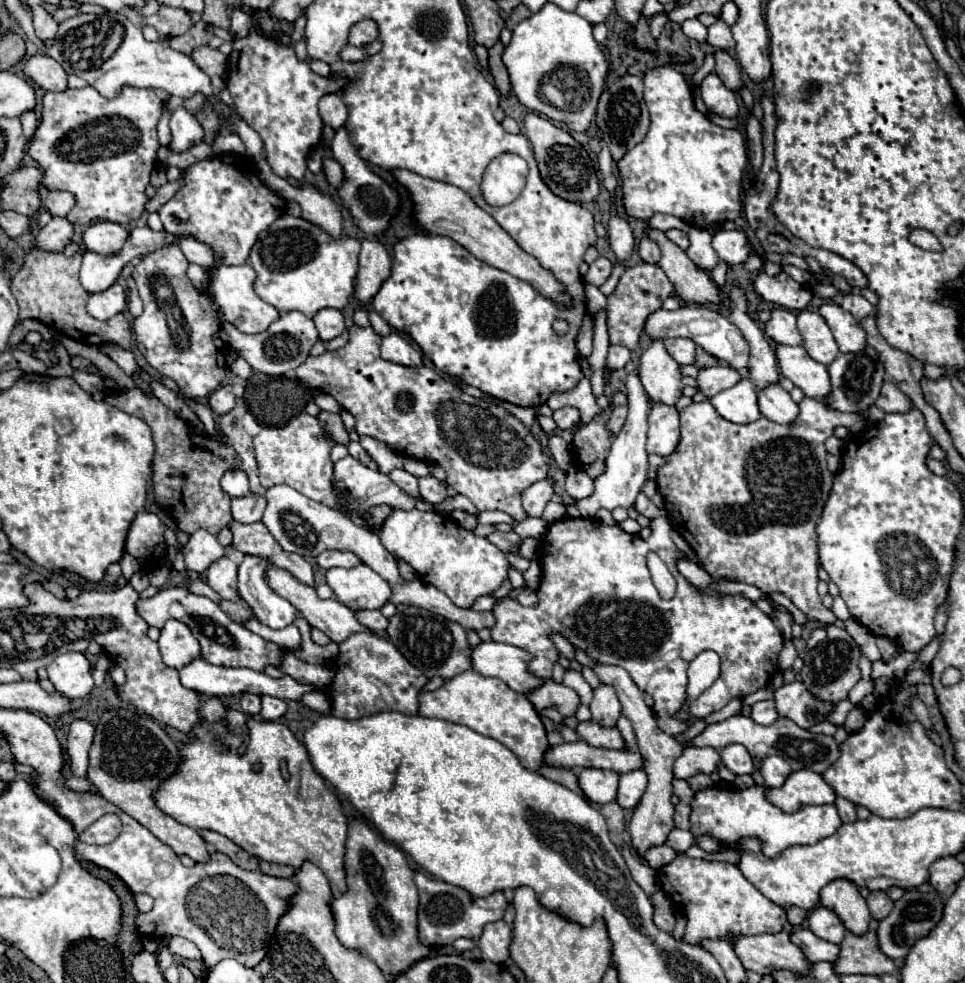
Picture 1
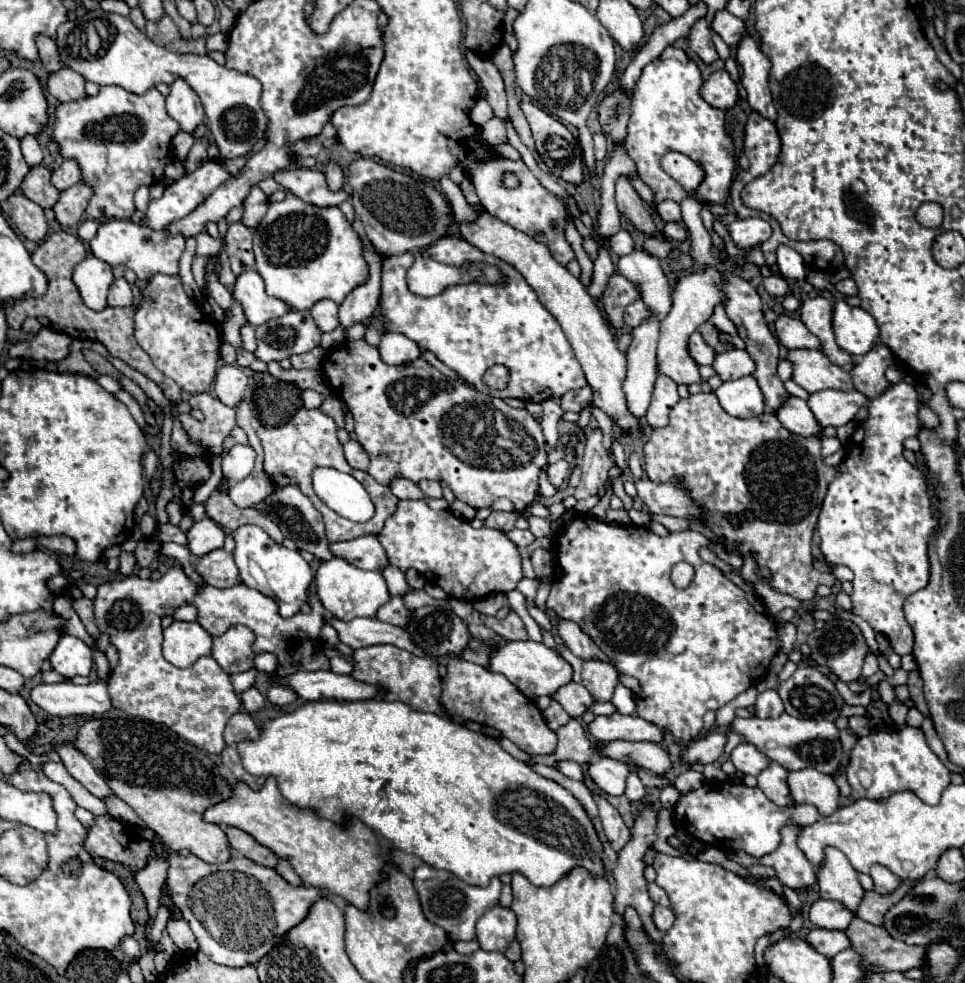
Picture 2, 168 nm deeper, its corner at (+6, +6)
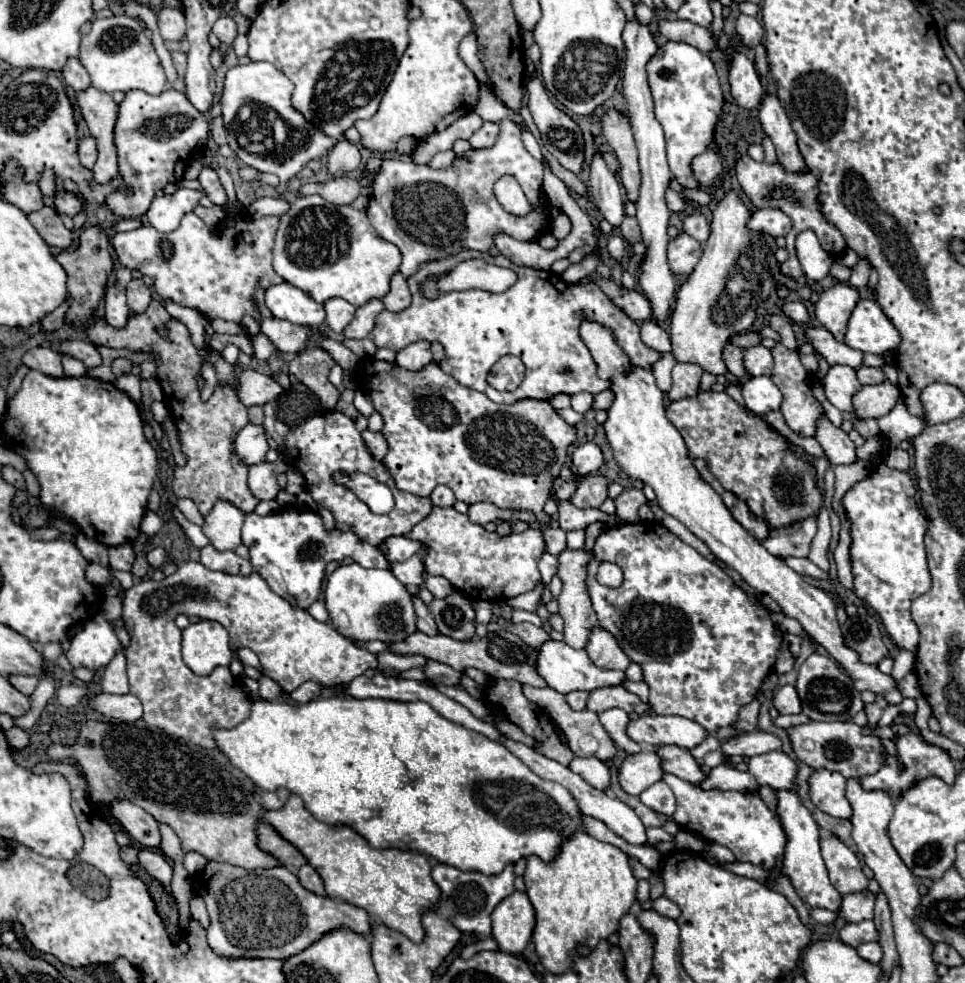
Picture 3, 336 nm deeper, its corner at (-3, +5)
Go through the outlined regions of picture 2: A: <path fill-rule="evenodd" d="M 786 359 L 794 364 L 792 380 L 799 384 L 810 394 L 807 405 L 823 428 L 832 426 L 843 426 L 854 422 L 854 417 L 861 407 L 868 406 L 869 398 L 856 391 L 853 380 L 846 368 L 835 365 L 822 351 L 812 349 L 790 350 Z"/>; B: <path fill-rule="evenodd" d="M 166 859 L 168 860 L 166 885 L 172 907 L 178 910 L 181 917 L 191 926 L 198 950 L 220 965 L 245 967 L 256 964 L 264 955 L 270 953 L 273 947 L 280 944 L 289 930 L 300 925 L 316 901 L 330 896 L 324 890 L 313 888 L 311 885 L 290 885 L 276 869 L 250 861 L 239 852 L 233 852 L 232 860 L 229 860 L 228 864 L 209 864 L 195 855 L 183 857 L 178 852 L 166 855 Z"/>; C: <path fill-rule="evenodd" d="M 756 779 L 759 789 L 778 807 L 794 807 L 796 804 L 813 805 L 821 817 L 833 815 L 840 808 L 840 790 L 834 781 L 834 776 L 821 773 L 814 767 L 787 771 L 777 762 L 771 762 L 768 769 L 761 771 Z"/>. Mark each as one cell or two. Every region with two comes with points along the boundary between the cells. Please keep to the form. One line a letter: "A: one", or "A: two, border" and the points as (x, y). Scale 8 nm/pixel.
A: two, border (854, 390), (827, 388), (810, 394)
B: one
C: two, border (790, 771), (787, 774), (786, 783), (790, 797), (795, 804)

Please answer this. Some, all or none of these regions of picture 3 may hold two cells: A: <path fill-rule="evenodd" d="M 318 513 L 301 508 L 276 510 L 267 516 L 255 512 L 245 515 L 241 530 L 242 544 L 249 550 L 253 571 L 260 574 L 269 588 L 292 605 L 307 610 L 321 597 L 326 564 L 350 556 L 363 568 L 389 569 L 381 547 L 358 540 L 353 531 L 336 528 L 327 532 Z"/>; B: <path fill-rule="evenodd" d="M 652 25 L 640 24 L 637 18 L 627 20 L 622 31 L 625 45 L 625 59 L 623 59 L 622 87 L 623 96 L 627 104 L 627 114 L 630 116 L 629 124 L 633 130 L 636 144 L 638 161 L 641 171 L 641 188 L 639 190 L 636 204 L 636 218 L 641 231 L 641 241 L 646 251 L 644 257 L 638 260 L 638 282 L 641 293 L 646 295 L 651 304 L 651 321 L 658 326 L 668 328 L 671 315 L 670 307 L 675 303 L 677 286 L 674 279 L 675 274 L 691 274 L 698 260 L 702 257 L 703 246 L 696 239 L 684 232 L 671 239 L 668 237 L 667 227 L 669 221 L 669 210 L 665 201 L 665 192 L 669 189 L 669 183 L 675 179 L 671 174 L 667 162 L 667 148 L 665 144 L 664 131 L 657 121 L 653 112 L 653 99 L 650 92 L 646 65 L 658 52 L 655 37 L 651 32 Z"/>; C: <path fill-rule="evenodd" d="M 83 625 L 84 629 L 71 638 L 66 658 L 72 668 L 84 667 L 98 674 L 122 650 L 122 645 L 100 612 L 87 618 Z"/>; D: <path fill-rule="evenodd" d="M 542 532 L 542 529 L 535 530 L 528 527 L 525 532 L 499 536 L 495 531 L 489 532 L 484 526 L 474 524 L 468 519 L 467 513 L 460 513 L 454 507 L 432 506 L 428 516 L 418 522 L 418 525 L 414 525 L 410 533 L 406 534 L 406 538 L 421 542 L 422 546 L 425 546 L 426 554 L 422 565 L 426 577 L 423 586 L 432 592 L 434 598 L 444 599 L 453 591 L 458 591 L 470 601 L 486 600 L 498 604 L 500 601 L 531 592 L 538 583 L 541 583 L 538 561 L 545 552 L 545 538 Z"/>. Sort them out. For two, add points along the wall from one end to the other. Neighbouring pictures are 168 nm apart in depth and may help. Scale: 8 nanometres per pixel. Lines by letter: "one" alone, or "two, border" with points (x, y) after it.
A: one
B: two, border (671, 239), (666, 244), (666, 258), (669, 269), (674, 275)
C: one
D: two, border (426, 576), (428, 574), (441, 575), (454, 590)

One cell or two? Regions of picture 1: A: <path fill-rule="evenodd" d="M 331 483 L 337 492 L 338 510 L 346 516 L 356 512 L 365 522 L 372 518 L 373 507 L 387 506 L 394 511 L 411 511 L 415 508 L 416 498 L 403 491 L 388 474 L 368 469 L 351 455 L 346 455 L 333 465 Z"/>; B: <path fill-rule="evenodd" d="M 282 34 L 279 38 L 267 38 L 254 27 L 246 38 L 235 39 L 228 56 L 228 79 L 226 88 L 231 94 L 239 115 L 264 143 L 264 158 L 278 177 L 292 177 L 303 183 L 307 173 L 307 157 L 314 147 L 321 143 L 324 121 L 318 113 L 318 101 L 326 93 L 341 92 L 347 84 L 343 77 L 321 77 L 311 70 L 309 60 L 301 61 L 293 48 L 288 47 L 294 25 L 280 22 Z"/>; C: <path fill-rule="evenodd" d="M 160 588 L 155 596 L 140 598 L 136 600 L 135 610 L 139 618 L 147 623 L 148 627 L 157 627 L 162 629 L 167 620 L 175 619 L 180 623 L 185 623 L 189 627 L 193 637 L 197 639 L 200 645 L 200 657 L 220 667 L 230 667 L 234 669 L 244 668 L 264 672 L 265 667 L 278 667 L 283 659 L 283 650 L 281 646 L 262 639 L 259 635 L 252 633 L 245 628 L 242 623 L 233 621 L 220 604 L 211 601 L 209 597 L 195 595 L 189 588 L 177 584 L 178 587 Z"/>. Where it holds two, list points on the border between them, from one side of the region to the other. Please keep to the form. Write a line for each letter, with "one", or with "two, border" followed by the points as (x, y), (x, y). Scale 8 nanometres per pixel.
A: one
B: one
C: one

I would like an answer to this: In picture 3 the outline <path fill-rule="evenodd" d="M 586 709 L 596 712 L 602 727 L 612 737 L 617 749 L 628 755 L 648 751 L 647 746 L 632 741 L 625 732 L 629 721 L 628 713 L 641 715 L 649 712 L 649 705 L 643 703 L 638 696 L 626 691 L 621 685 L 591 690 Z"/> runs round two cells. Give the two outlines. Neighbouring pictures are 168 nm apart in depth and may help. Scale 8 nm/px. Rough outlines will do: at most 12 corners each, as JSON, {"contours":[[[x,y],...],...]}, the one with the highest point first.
{"contours":[[[623,686],[591,690],[586,709],[645,714],[649,705]],[[619,708],[598,714],[617,749],[628,755],[648,751],[626,735],[629,714]]]}

